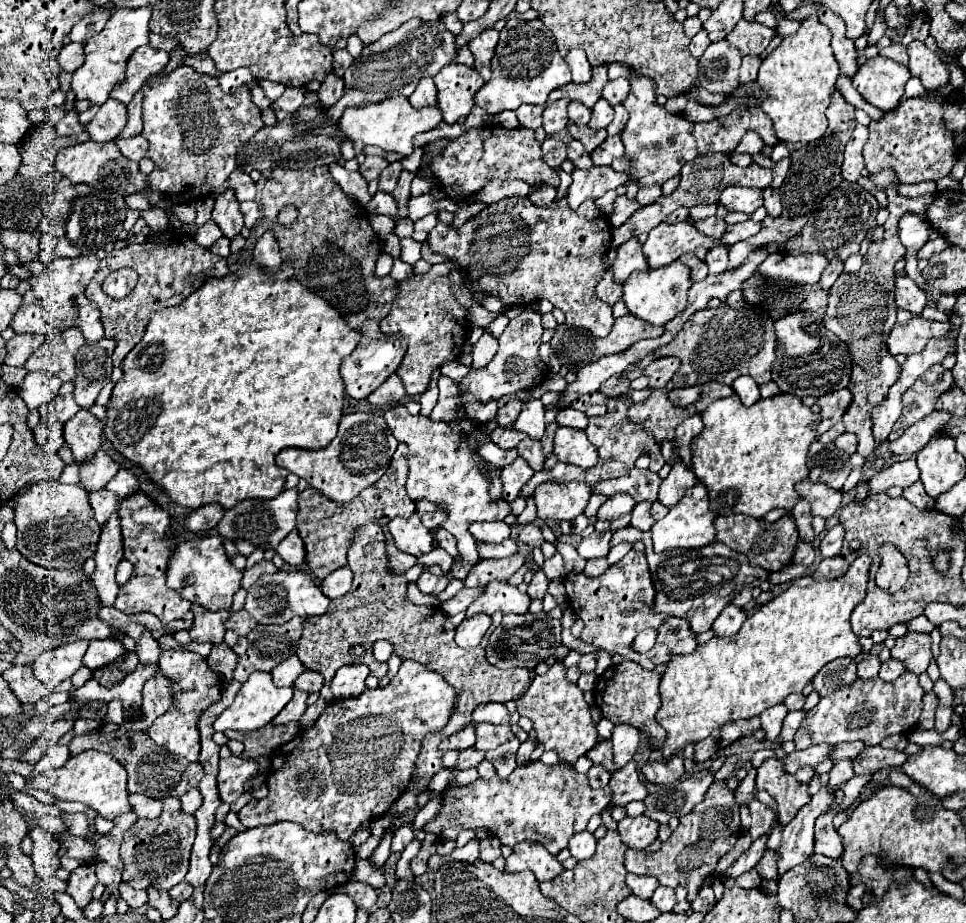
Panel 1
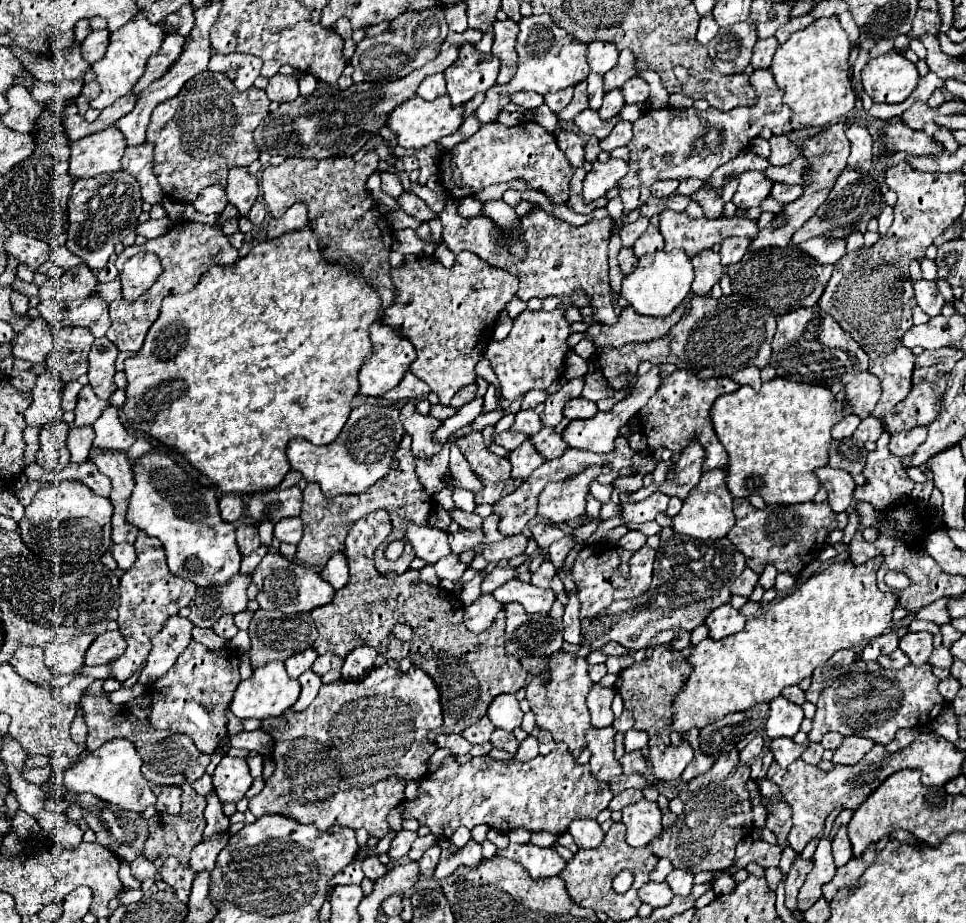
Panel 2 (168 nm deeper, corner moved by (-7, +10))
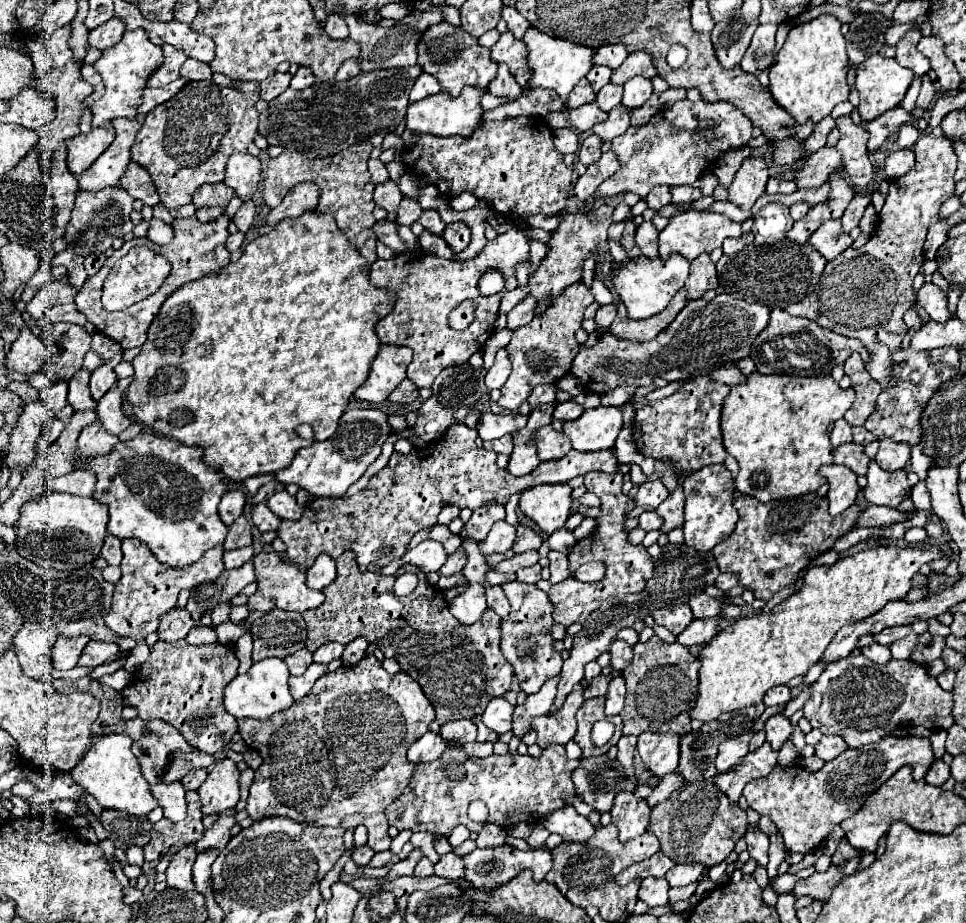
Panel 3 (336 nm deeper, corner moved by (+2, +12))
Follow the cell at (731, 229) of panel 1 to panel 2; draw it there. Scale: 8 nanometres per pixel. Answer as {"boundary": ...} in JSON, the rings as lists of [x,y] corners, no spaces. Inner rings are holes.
{"boundary":[[[662,211],[660,213],[660,233],[666,241],[664,251],[672,251],[676,247],[684,249],[688,257],[692,257],[694,253],[702,251],[702,249],[710,249],[716,243],[722,243],[726,237],[756,237],[760,233],[758,229],[758,221],[756,219],[744,219],[744,217],[720,217],[720,219],[692,219],[686,213],[676,213],[676,211]]]}

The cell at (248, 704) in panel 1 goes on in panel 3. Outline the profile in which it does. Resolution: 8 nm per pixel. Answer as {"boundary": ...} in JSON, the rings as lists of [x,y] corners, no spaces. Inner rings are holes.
{"boundary":[[[265,659],[253,663],[253,667],[245,675],[237,675],[225,689],[225,707],[235,717],[253,717],[253,719],[269,719],[273,713],[285,711],[293,705],[293,697],[289,693],[289,669],[283,659]]]}

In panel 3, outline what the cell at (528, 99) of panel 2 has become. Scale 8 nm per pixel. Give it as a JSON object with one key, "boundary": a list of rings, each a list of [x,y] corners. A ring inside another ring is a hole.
{"boundary":[[[499,65],[499,73],[497,77],[489,83],[489,93],[497,95],[497,97],[509,97],[509,99],[517,99],[521,95],[521,87],[517,85],[515,77],[511,75],[509,69]]]}

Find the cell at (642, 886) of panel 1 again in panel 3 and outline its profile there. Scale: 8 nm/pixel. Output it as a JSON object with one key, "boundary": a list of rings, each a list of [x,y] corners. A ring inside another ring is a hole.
{"boundary":[[[655,853],[653,857],[637,863],[639,865],[639,879],[645,879],[645,877],[665,877],[665,873],[675,865],[665,853]]]}

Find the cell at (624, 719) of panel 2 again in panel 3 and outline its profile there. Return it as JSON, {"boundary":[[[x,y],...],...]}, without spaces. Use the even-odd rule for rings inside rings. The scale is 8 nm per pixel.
{"boundary":[[[617,675],[611,679],[607,695],[605,695],[605,715],[619,715],[625,703],[625,679],[623,675]]]}

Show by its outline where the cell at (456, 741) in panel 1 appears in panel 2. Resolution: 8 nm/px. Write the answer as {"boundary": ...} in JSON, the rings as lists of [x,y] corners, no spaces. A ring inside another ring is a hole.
{"boundary":[[[452,733],[452,735],[438,735],[436,737],[438,747],[448,747],[452,755],[466,755],[472,749],[472,743],[468,743],[462,735]]]}

